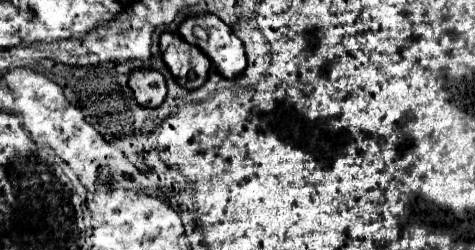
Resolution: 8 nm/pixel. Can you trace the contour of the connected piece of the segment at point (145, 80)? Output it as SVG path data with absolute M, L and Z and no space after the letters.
M136 68L128 84L144 108L158 108L166 98L164 76L152 68Z

